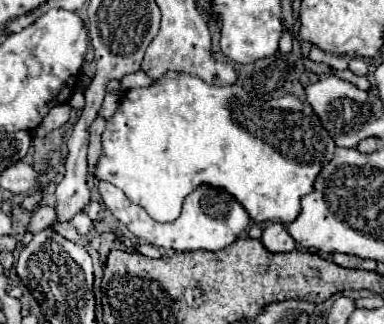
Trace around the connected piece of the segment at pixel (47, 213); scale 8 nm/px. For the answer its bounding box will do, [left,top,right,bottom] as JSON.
[28,206,56,232]

